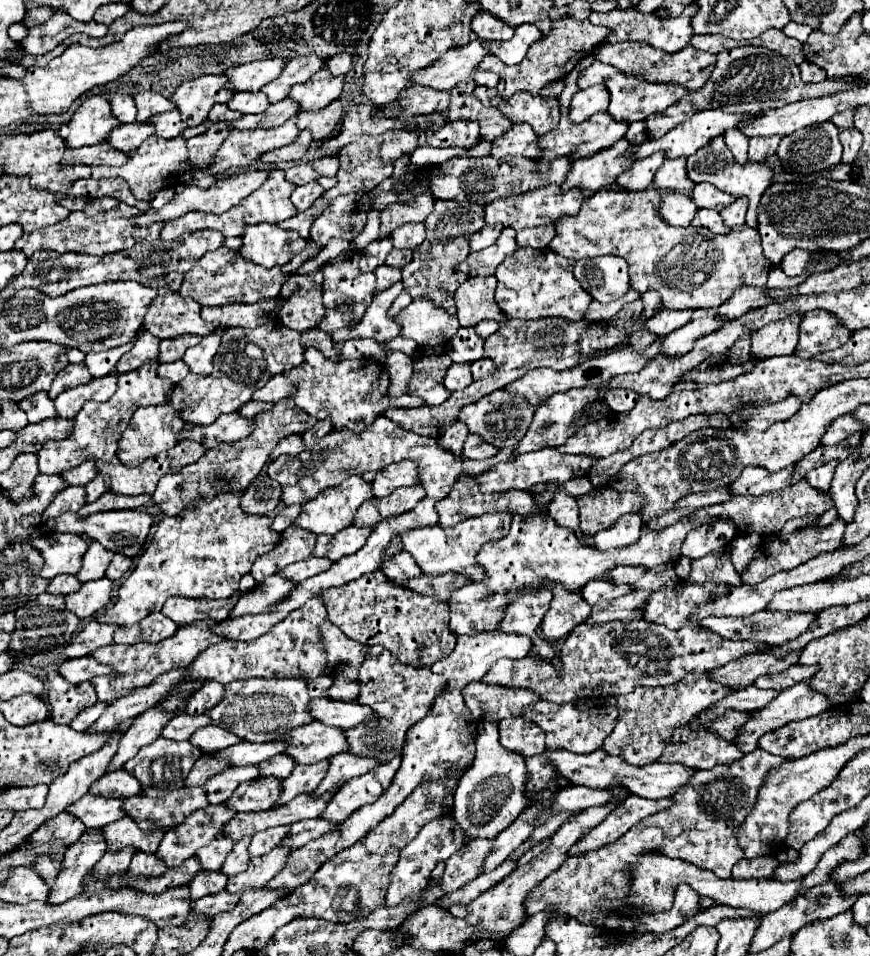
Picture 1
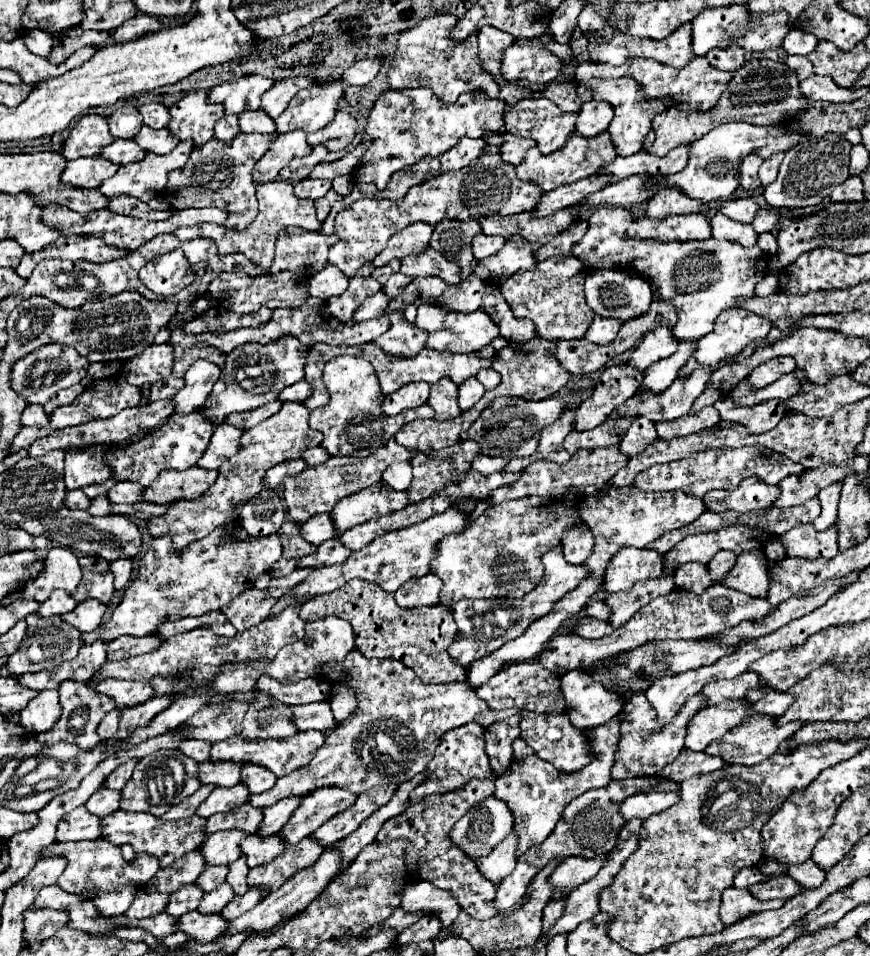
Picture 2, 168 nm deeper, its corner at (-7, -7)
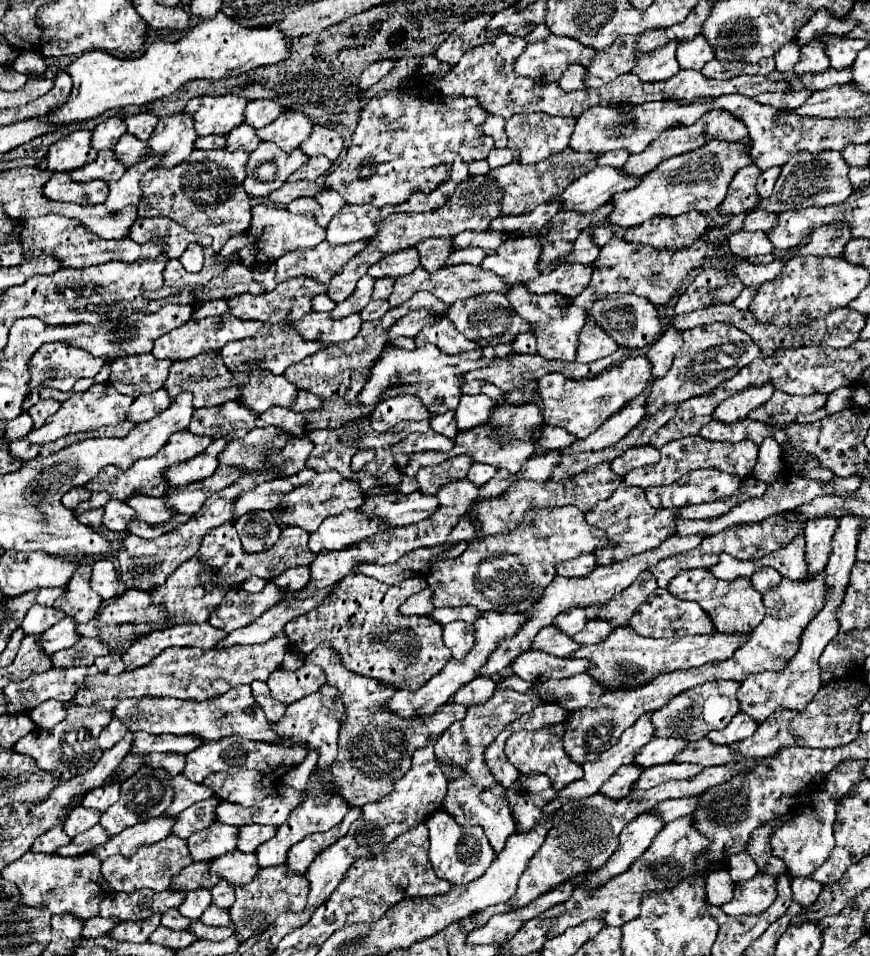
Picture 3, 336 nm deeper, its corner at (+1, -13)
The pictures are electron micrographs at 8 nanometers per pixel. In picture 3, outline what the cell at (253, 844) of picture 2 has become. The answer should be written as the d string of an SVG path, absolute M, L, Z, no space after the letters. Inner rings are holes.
M239 850L223 854L221 858L215 858L209 866L211 874L217 874L221 880L229 882L235 888L249 884L251 878L257 874L257 870L259 870L257 856L241 854Z

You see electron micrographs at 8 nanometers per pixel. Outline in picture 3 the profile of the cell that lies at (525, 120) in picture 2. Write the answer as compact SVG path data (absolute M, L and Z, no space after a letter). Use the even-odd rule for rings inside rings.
M543 112L535 114L515 114L505 124L505 134L509 138L509 148L519 150L521 164L535 164L541 162L569 146L569 138L575 128L575 118L555 118Z

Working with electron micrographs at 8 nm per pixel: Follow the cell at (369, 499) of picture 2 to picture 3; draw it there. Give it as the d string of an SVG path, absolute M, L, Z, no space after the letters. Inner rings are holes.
M421 492L413 494L381 494L381 498L365 498L361 510L365 514L381 514L389 526L409 526L421 520L427 520L439 508L439 500L435 496L425 496Z

